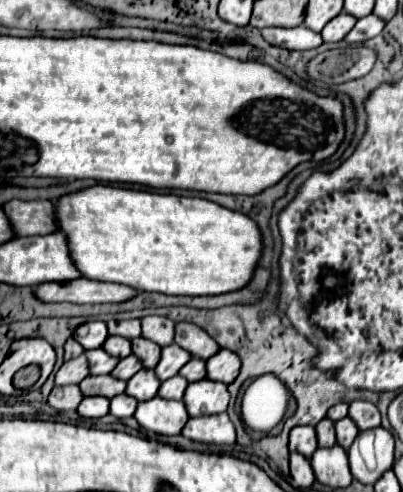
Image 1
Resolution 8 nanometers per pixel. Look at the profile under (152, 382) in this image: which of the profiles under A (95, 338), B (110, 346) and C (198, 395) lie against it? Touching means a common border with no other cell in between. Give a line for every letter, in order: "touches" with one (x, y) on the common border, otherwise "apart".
A: apart
B: apart
C: apart

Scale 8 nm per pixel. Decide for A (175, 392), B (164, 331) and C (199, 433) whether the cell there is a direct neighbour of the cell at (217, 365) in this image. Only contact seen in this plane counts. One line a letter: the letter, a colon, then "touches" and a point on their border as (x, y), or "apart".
A: apart
B: apart
C: apart

